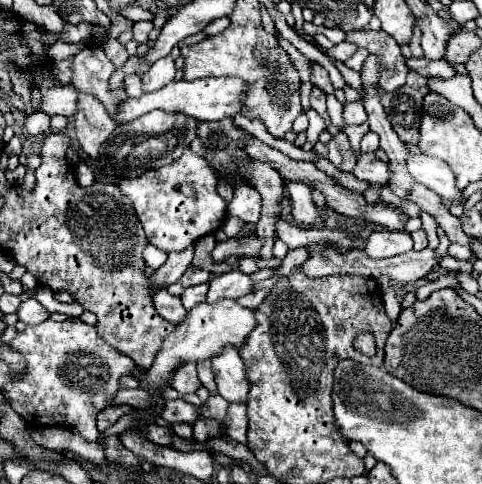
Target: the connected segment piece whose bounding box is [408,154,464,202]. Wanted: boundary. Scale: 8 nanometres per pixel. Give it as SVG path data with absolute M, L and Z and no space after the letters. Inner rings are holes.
M410 154L408 170L418 182L422 182L424 186L434 190L438 196L446 198L448 202L464 200L464 194L456 188L454 172L446 162L426 154Z

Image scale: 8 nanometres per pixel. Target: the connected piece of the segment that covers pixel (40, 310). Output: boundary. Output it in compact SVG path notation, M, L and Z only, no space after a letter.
M34 298L22 302L22 306L20 306L20 310L16 314L18 314L18 318L24 324L42 324L44 320L50 318L50 312L38 300L34 300Z

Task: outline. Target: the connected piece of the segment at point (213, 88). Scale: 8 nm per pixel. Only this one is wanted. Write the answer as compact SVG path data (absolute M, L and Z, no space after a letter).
M220 76L220 78L200 78L200 80L174 80L168 86L156 90L156 92L146 92L140 98L130 98L118 108L116 122L126 124L150 110L166 110L166 112L182 112L188 116L194 116L196 120L222 120L226 116L236 116L242 114L244 110L244 96L246 96L248 84L242 78L232 78L232 76Z

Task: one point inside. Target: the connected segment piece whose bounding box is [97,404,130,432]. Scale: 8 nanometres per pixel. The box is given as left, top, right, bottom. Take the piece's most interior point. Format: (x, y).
(105, 419)

